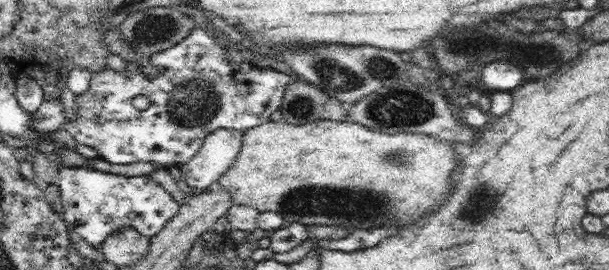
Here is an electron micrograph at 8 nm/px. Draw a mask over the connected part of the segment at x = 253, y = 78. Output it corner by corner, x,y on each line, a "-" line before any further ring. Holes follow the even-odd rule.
195,28
189,38
181,40
181,44
152,54
150,65
160,69
155,78
149,79
135,63
126,63
121,72
109,67
92,72
89,88
85,92
77,91
77,116
66,126
78,144
97,149
99,158
111,164
141,161
158,164
161,168
179,167
197,154
205,136
211,132
219,128
247,131
269,122
269,116
280,110
285,88
291,83
289,75
283,72
251,66
249,61
233,58
233,54
223,50
213,36
199,28
-
139,94
149,98
151,106
147,110
139,111
133,107
133,97

